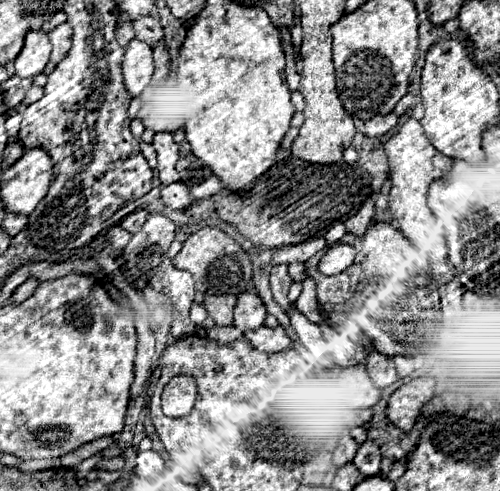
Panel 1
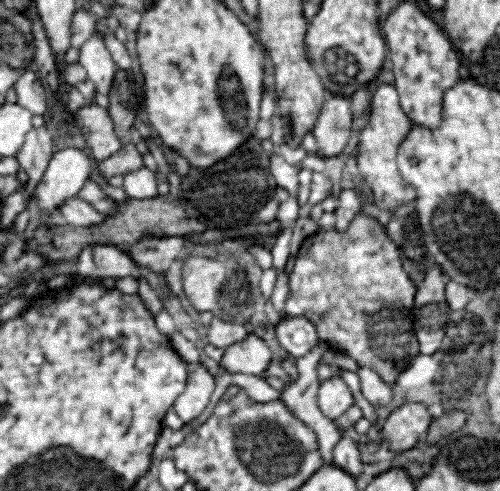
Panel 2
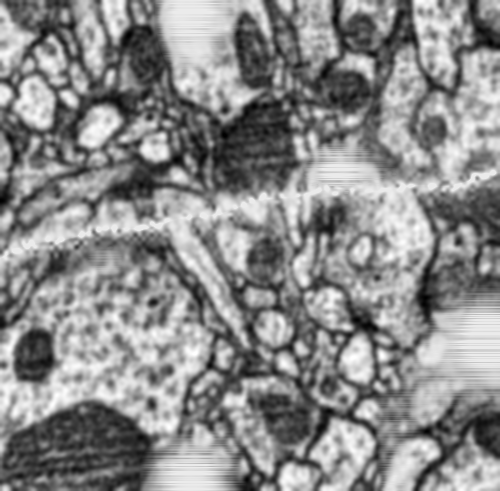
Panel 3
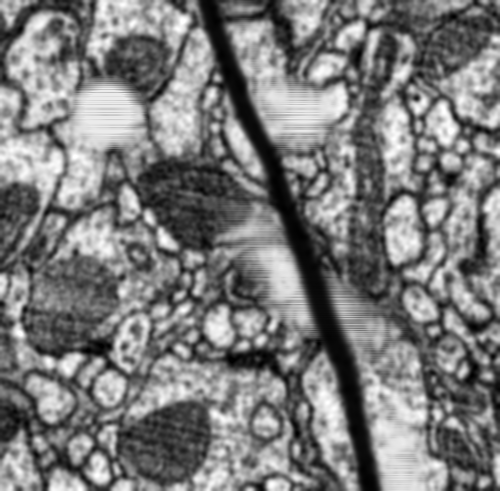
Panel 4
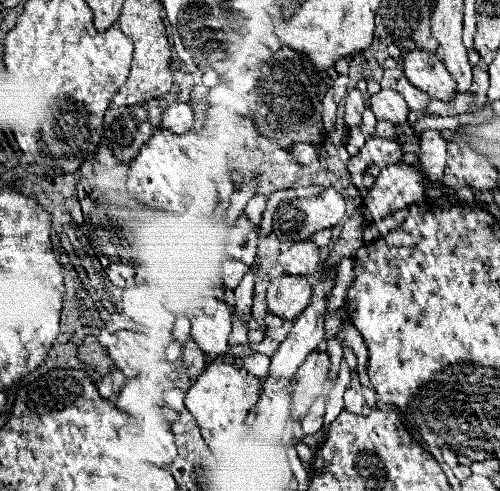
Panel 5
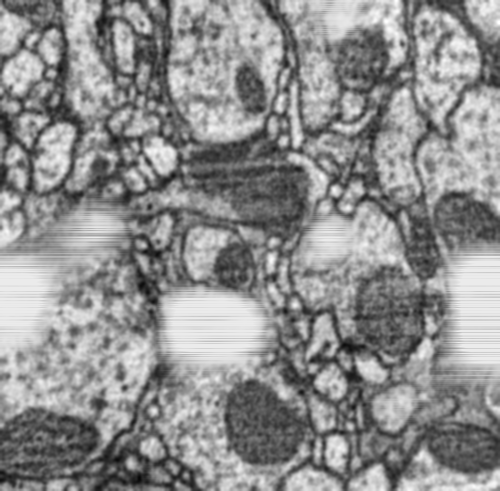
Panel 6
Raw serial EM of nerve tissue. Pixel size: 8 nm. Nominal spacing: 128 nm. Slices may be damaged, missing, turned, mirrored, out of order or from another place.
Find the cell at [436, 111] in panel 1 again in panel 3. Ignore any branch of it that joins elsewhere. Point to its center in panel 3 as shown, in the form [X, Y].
[442, 14]

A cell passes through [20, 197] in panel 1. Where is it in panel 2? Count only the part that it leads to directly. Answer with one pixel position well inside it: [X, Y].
[68, 170]

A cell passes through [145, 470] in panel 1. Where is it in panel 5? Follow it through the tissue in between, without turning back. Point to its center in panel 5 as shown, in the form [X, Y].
[353, 401]

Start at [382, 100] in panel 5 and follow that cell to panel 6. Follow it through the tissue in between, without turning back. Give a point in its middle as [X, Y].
[159, 151]

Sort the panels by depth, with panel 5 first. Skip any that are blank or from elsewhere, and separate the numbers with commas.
5, 3, 2, 6, 4, 1

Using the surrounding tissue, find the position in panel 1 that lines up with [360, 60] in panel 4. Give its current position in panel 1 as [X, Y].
[114, 7]

